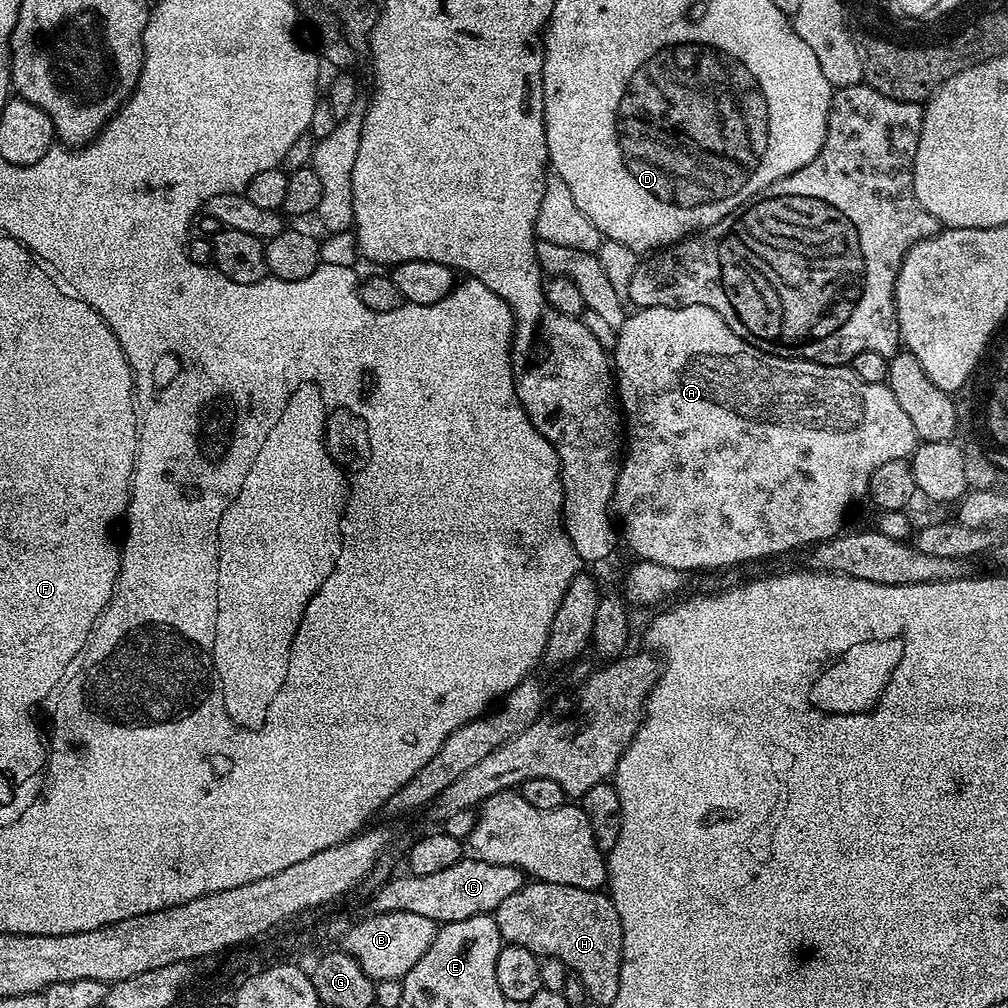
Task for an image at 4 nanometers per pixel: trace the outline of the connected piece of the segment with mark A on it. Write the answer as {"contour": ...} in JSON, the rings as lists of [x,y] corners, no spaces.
{"contour":[[[710,306],[642,308],[633,313],[617,331],[614,349],[614,383],[618,389],[618,403],[626,417],[626,451],[611,503],[622,525],[623,543],[625,540],[632,547],[633,557],[695,574],[707,568],[732,568],[747,560],[764,560],[767,556],[780,556],[795,548],[807,549],[823,540],[833,540],[845,531],[844,519],[852,503],[867,497],[868,483],[874,470],[885,462],[908,460],[916,449],[918,441],[914,425],[902,406],[898,406],[894,394],[890,394],[887,384],[862,382],[851,367],[842,364],[819,364],[758,350],[750,346],[750,342],[738,338],[738,334],[734,334],[734,330],[730,330],[730,326],[710,310]]]}

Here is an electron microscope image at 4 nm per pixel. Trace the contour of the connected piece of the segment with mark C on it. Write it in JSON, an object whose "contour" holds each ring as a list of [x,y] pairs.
{"contour":[[[461,858],[454,866],[438,874],[403,875],[386,881],[373,894],[372,912],[422,914],[422,918],[435,920],[437,925],[449,924],[462,918],[495,913],[496,908],[502,906],[502,901],[510,898],[510,894],[526,882],[524,873],[514,866],[498,866],[475,858]]]}

